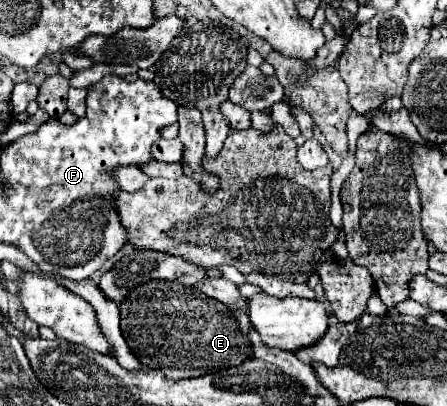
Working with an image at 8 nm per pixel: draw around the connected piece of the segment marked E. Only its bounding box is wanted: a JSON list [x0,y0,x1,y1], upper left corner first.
[120,281,252,381]

